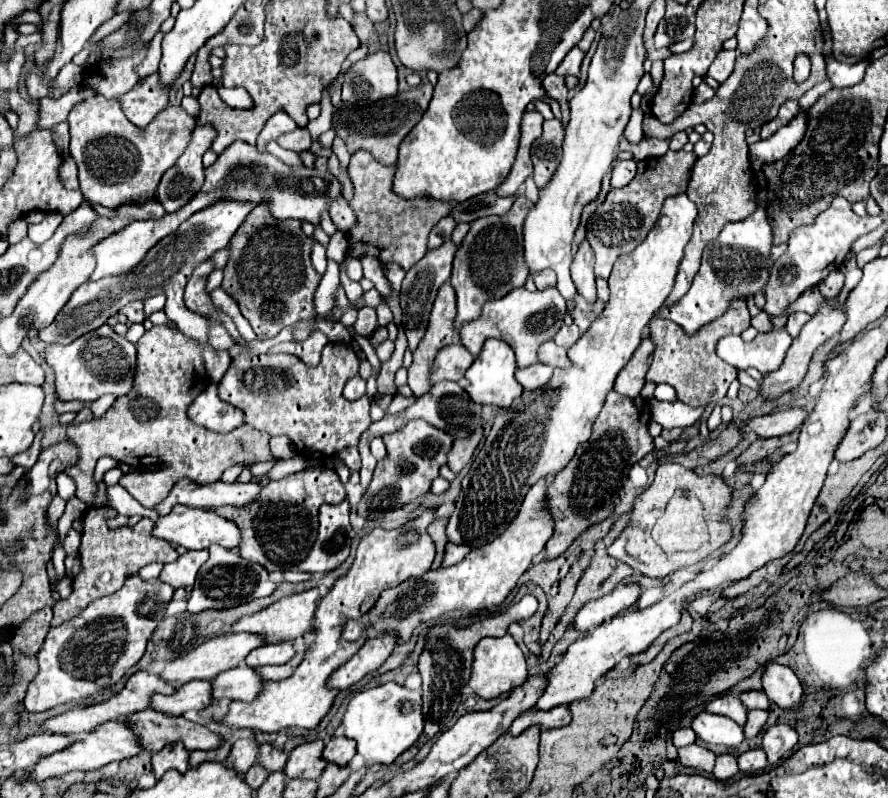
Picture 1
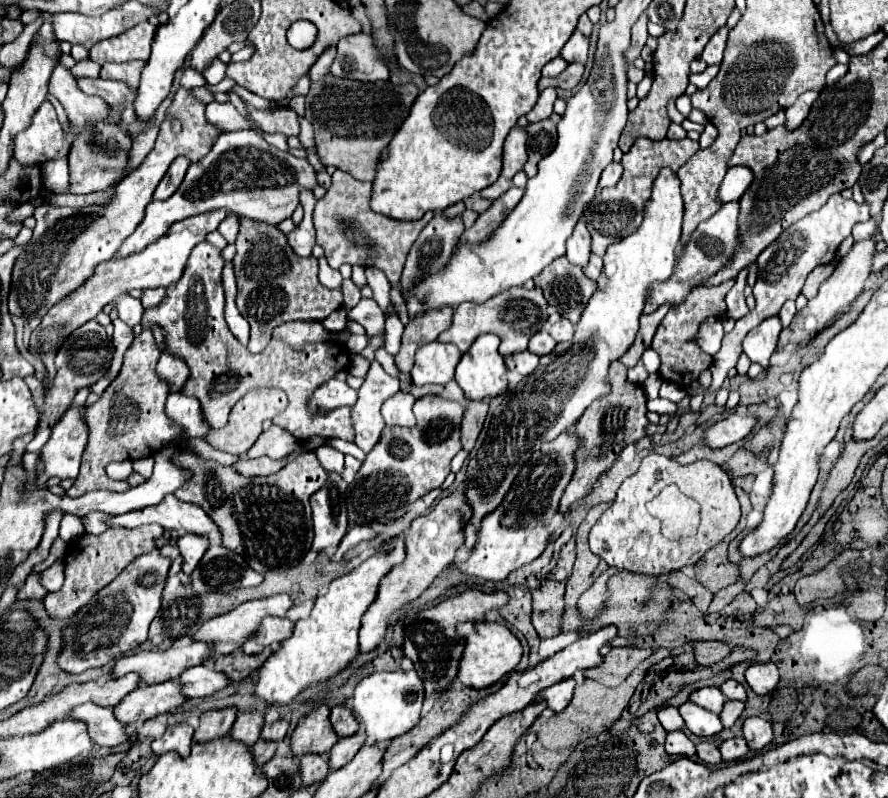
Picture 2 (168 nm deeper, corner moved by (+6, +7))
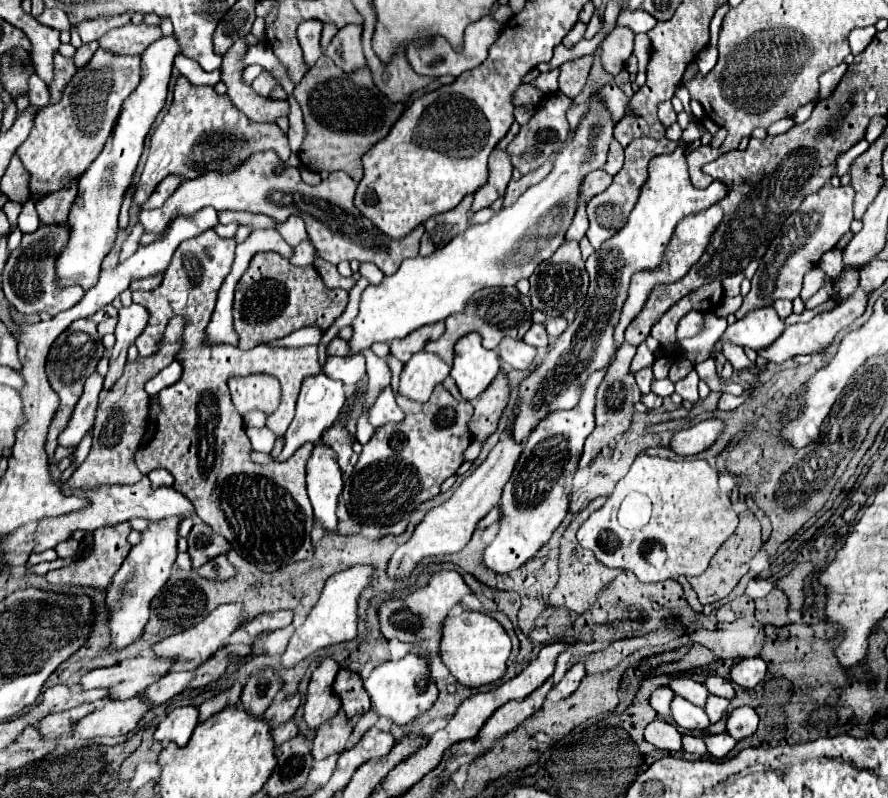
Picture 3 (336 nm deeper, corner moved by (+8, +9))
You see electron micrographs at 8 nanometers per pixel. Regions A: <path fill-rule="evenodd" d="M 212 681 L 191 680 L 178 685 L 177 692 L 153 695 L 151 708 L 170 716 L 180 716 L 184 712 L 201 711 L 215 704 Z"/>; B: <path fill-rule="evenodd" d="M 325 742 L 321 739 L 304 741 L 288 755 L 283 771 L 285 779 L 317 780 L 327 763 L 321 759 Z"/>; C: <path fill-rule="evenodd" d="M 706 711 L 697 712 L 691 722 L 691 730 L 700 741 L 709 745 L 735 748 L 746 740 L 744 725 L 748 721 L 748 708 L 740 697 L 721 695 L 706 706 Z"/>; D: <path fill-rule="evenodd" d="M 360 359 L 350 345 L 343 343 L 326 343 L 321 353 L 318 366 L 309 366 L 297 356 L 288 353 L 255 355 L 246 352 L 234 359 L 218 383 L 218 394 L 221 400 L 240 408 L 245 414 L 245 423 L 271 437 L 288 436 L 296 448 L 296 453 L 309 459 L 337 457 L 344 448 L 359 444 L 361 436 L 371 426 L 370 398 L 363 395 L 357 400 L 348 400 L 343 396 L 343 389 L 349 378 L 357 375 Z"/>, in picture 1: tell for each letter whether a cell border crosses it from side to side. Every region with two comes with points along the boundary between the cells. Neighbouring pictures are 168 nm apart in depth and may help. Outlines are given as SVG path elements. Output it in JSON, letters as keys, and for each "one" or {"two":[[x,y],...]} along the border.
{"A":"one","B":"one","C":{"two":[[706,711],[725,715],[743,726]]},"D":"one"}

